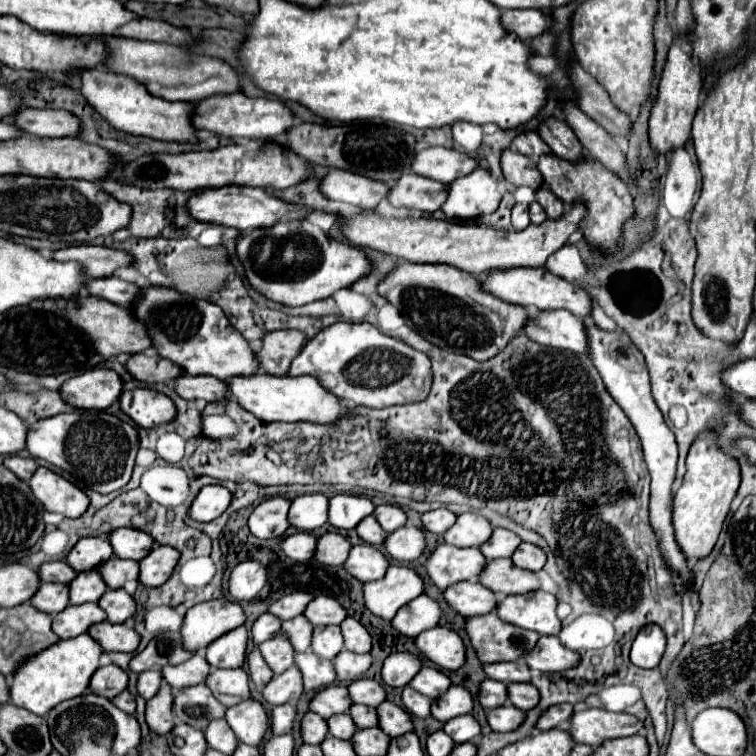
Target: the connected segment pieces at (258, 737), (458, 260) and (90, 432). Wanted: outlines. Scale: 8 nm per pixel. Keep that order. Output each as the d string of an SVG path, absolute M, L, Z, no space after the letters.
M252 698L228 708L226 720L234 730L234 734L238 736L238 740L250 746L260 746L260 742L268 732L266 708Z
M582 202L568 208L560 220L546 220L546 224L530 224L528 228L516 232L508 230L494 230L488 226L468 226L468 224L454 224L448 220L434 220L434 218L418 218L418 220L386 220L374 214L356 214L356 216L342 216L344 218L344 236L348 242L356 246L370 246L374 250L398 256L406 262L418 264L448 264L458 270L470 272L474 276L482 276L492 270L508 270L508 268L522 268L522 266L544 266L546 258L560 250L568 236L578 230L580 220L584 218L586 210Z
M106 412L58 414L44 418L30 426L26 442L26 450L34 458L42 458L60 468L78 488L102 494L122 490L130 482L138 446L136 428Z

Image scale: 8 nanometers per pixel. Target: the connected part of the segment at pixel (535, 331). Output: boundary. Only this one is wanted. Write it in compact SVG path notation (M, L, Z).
M568 310L540 312L526 324L526 336L534 342L550 348L570 350L576 354L588 354L588 334L580 318Z

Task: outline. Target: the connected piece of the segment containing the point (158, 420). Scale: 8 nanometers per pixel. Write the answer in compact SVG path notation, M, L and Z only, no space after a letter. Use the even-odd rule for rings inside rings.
M148 388L126 392L120 398L120 406L142 428L154 428L176 418L176 404L166 394Z

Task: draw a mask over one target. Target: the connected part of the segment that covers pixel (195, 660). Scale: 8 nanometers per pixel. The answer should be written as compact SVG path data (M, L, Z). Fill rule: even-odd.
M198 652L190 660L178 664L178 666L166 666L166 668L162 668L162 676L164 676L164 680L172 688L186 688L186 686L202 684L208 678L210 670L212 670L212 666Z

